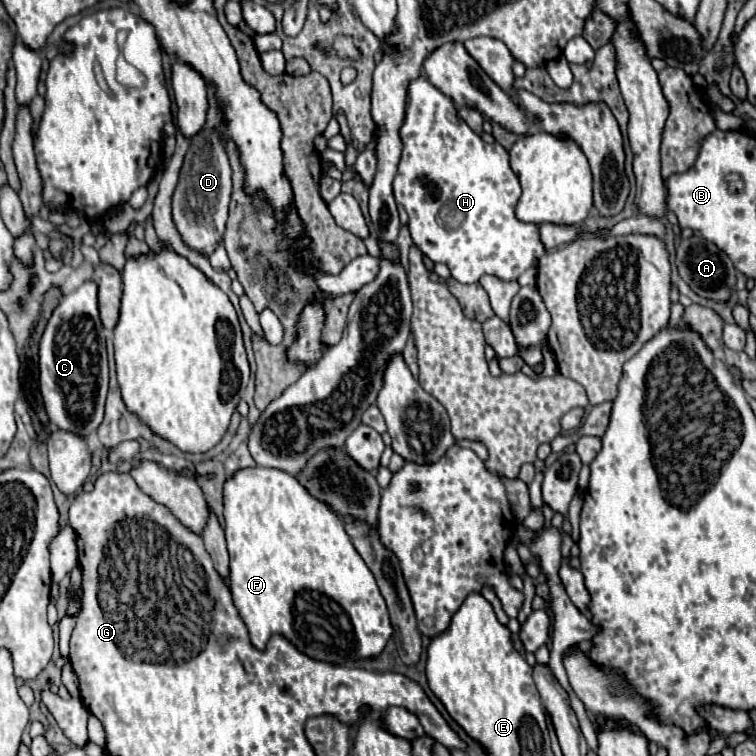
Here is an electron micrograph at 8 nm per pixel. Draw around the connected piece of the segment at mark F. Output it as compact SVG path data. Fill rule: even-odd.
M262 466L236 470L224 482L224 532L230 554L230 592L256 648L264 650L272 634L282 634L304 654L332 664L350 664L382 652L392 636L392 624L370 568L356 552L340 518L292 474Z

